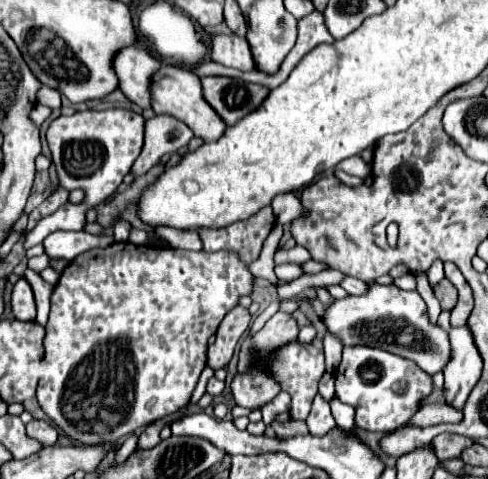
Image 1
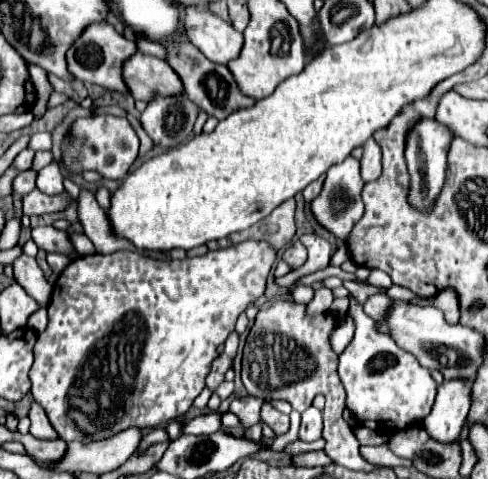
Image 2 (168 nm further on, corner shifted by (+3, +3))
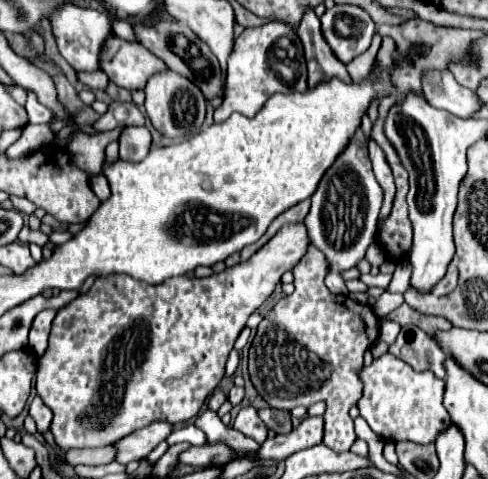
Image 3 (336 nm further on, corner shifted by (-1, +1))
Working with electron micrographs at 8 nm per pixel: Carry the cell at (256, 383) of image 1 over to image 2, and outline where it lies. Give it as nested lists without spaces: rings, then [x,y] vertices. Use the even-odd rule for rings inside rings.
[[[246,395],[244,399],[234,399],[230,403],[230,411],[240,417],[244,427],[250,427],[250,425],[260,421],[260,407],[262,407],[262,403],[264,403],[262,397]]]

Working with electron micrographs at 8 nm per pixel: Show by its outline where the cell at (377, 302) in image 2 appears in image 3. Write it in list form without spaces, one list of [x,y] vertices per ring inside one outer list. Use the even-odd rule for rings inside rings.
[[[386,321],[386,323],[382,325],[382,333],[380,333],[380,339],[382,339],[382,341],[386,341],[388,345],[392,345],[392,343],[396,341],[398,333],[400,333],[400,325]]]

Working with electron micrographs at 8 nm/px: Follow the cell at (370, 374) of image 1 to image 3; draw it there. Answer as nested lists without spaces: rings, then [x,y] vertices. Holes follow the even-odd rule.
[[[386,353],[380,359],[374,359],[372,365],[364,367],[360,371],[360,379],[364,381],[364,395],[358,401],[360,415],[384,441],[414,441],[428,445],[450,427],[452,421],[442,405],[444,381],[436,379],[430,371],[418,373],[402,359]]]

